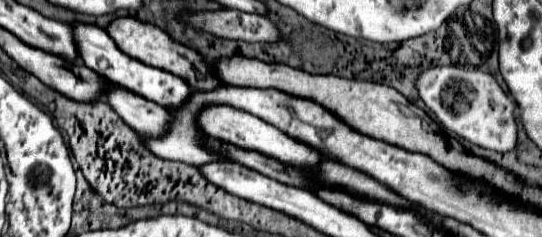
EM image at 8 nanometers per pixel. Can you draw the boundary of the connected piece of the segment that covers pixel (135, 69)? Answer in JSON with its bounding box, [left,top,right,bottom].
[73,23,191,109]

